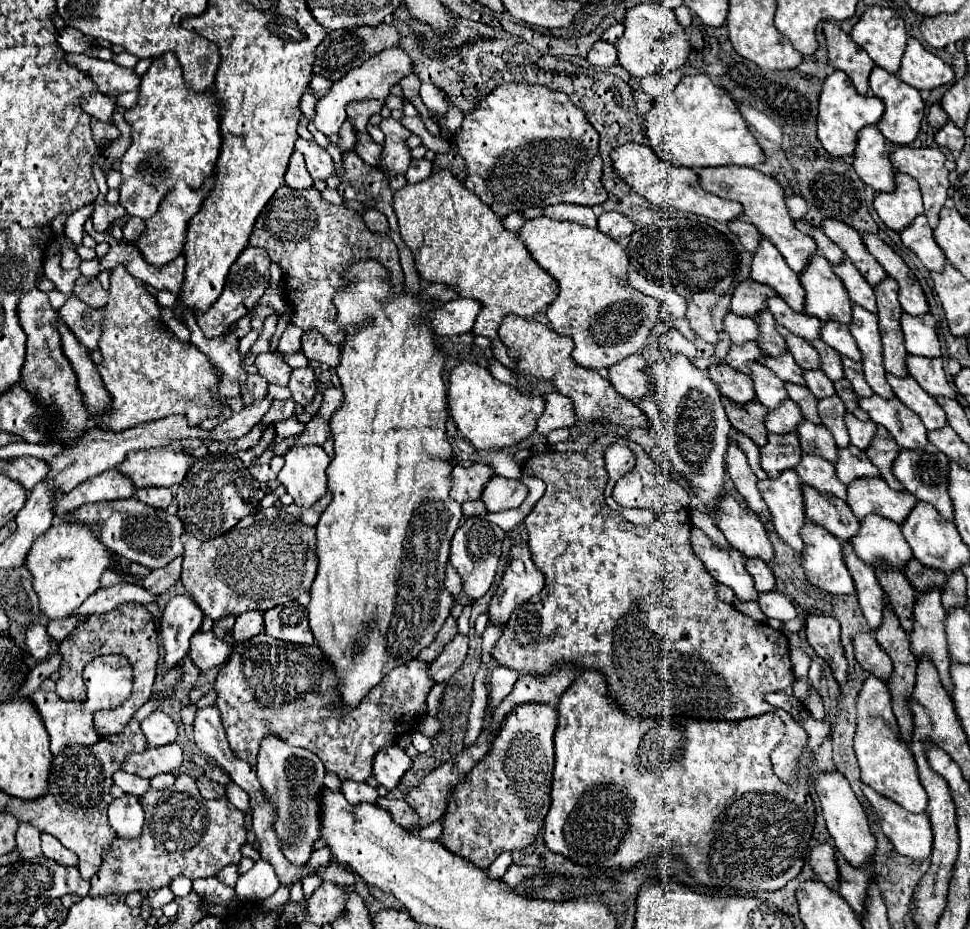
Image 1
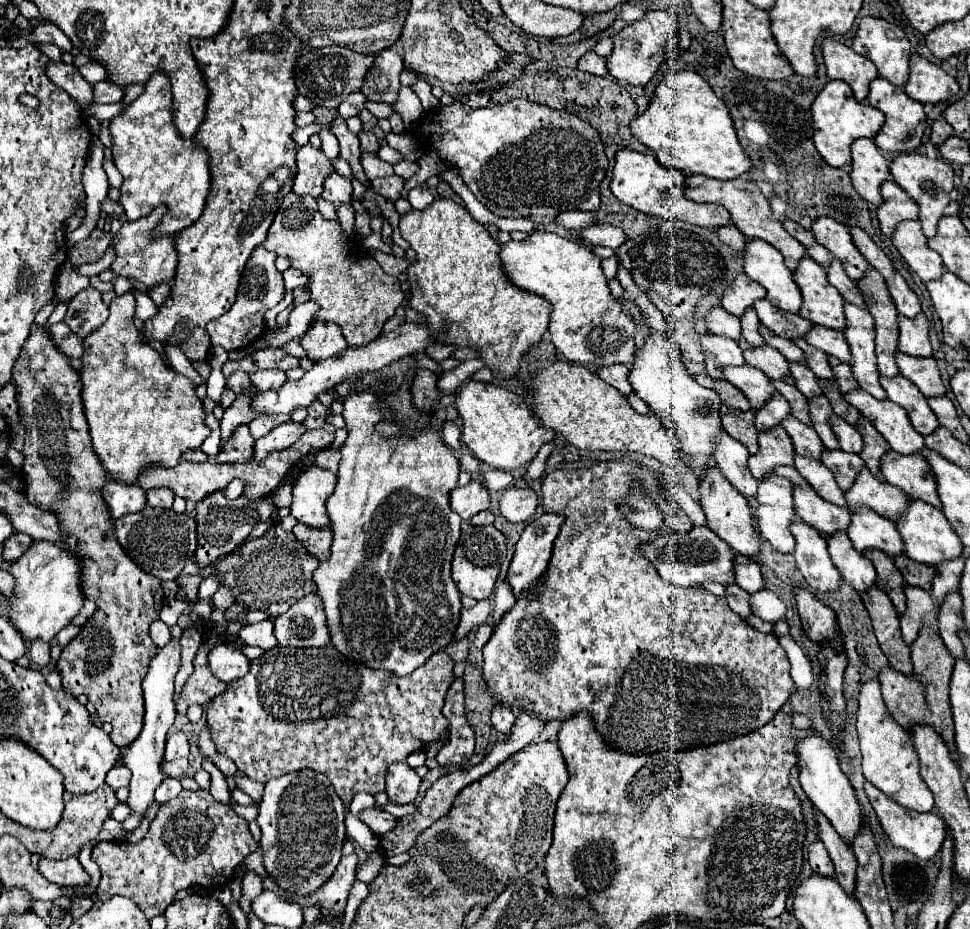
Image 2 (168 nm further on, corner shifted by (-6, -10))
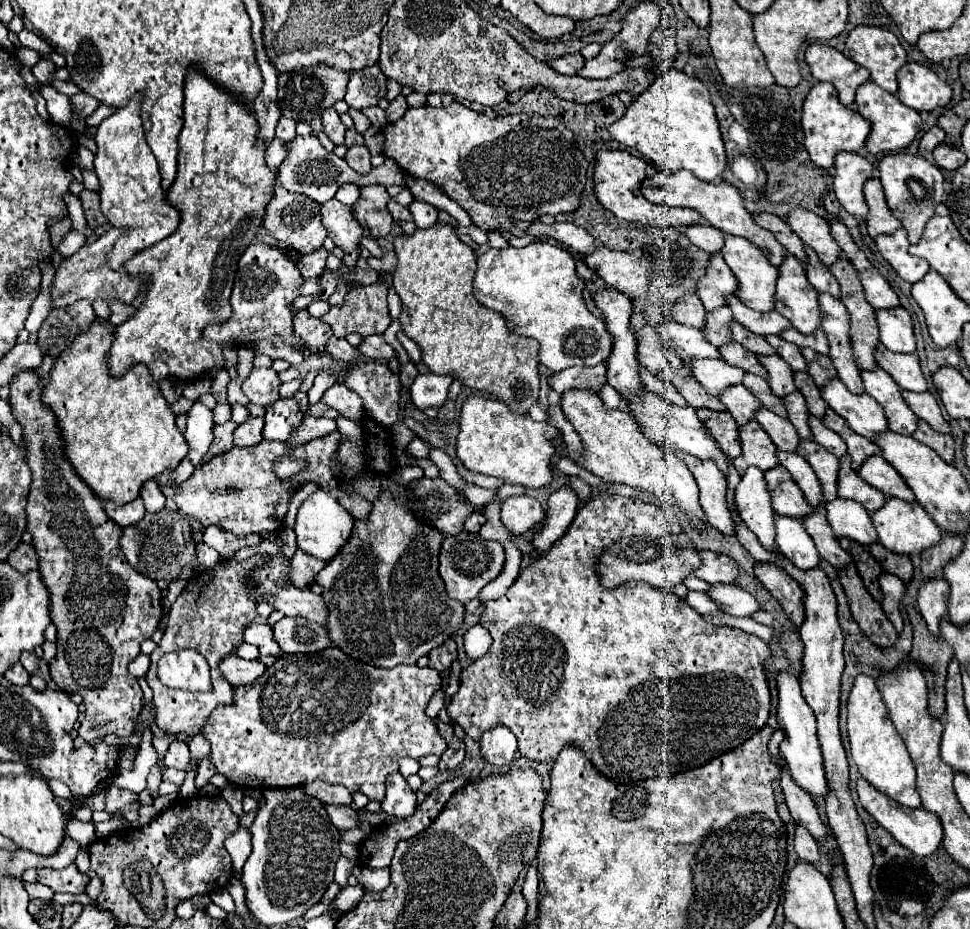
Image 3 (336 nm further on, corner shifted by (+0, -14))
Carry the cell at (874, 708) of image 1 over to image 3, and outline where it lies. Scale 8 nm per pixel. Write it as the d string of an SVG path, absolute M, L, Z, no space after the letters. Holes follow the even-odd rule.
M857 675L847 701L847 735L851 743L851 757L859 767L859 773L881 793L895 799L905 807L921 807L919 793L915 789L915 765L907 753L903 739L899 737L885 701L877 689L877 683L869 675Z

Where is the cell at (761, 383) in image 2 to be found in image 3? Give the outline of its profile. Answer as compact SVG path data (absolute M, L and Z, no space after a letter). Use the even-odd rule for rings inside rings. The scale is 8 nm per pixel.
M693 359L691 369L701 387L705 387L713 395L719 395L725 387L741 383L745 375L745 371L725 363L723 359Z

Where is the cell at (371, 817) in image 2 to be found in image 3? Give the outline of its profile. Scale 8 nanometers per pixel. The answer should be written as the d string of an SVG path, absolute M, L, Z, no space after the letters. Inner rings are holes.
M325 805L325 811L327 811L329 819L333 821L333 825L335 825L339 831L353 829L353 827L357 827L357 823L359 823L357 811L351 809L351 807L347 807L347 805Z

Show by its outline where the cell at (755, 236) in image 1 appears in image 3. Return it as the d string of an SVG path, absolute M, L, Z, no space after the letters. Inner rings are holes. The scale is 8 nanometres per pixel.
M695 223L695 225L689 225L683 229L685 237L701 247L703 251L707 253L719 253L721 247L723 247L723 233L717 231L715 227L709 227L707 223Z

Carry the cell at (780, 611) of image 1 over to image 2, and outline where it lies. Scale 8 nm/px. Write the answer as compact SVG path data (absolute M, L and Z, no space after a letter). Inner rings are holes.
M769 589L757 591L751 595L751 611L757 613L763 621L777 623L785 619L785 603Z

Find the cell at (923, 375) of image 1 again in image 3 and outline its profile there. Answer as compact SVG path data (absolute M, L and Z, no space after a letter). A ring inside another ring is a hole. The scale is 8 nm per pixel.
M877 343L873 355L875 355L877 365L883 371L887 371L901 389L917 391L917 393L927 391L927 383L921 373L921 367L919 367L917 353L909 353L909 355L893 353L893 351L887 351L885 345Z

